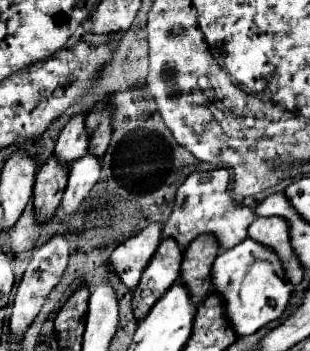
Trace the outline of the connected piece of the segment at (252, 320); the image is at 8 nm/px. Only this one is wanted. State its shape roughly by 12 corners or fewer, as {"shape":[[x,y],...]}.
{"shape":[[245,239],[213,263],[235,335],[285,311],[293,285],[269,247]]}

